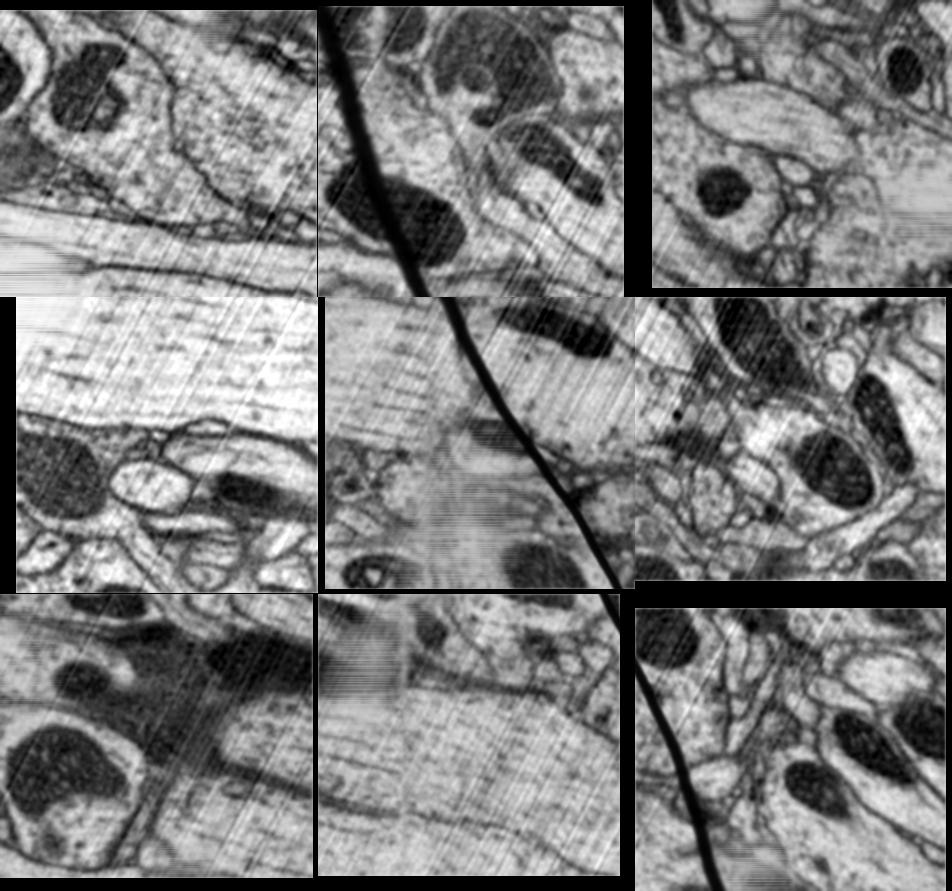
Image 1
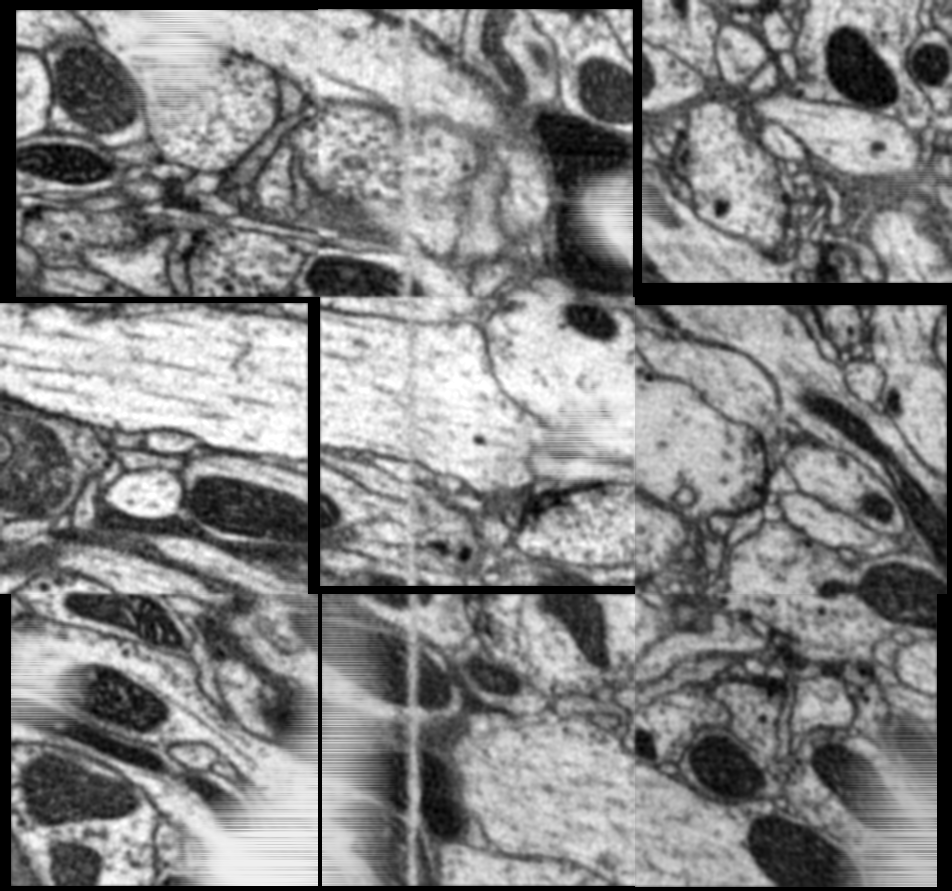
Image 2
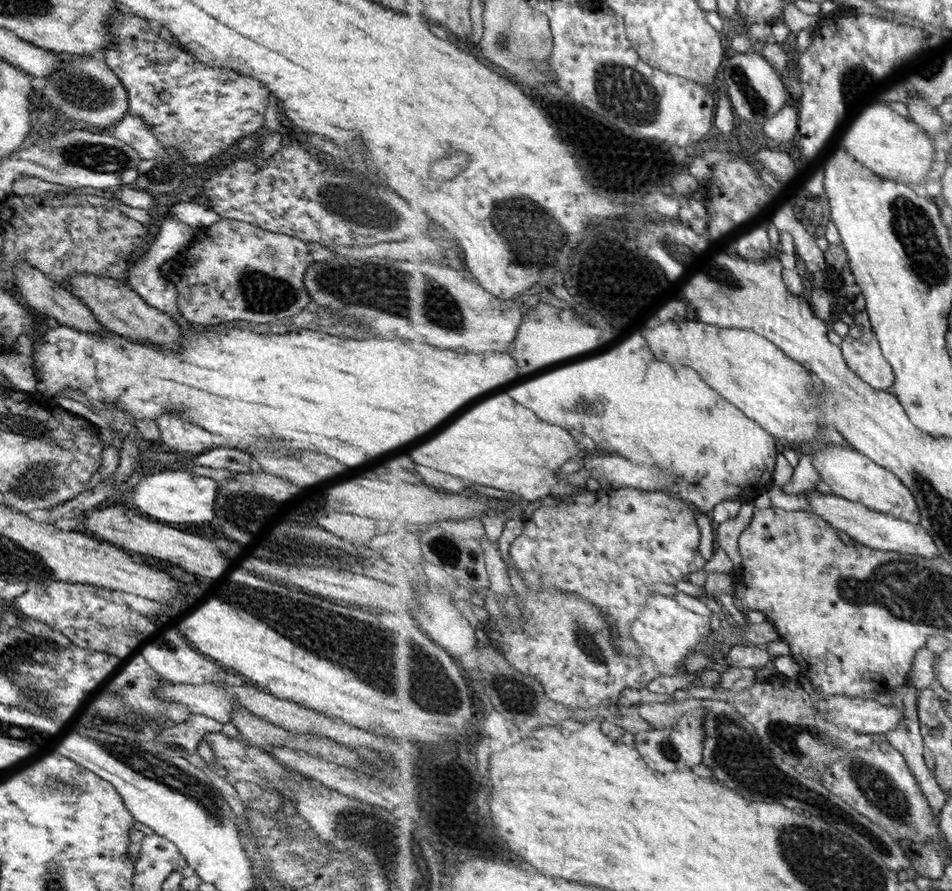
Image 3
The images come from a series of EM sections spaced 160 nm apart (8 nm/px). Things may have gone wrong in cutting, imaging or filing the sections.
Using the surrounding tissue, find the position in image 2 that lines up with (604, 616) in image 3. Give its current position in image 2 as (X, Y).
(613, 617)

